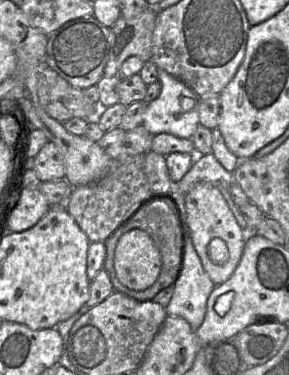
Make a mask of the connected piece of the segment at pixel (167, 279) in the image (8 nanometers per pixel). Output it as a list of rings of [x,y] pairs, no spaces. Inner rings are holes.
[[[163,199],[156,200],[147,204],[146,206],[141,208],[134,217],[129,220],[126,219],[125,221],[123,221],[123,223],[104,241],[104,243],[106,246],[104,269],[107,271],[116,291],[125,293],[134,299],[137,298],[142,300],[150,300],[153,299],[161,290],[167,288],[169,285],[172,284],[180,262],[182,241],[177,216],[170,201]],[[132,229],[142,229],[146,231],[154,241],[161,254],[162,266],[159,277],[151,287],[144,291],[133,291],[124,286],[117,278],[114,268],[114,253],[118,240],[124,233]]]

